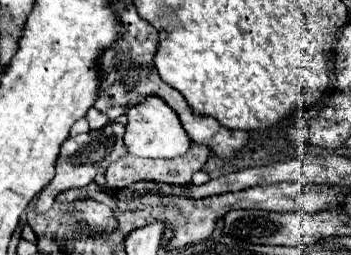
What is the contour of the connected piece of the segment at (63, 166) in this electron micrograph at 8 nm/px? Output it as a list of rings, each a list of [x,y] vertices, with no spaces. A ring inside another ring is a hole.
[[[112,123],[112,125],[106,125],[104,133],[100,137],[92,137],[90,133],[82,133],[82,135],[74,135],[74,137],[68,137],[64,143],[62,143],[62,149],[60,149],[60,155],[56,159],[56,175],[54,179],[46,185],[46,189],[40,193],[38,201],[32,205],[32,209],[36,213],[46,213],[50,207],[52,207],[52,201],[58,193],[66,191],[66,189],[74,189],[74,187],[84,187],[88,183],[94,181],[94,177],[98,173],[104,173],[108,163],[110,161],[116,161],[120,159],[126,149],[122,145],[122,137],[124,137],[124,125],[118,125],[118,123]]]

